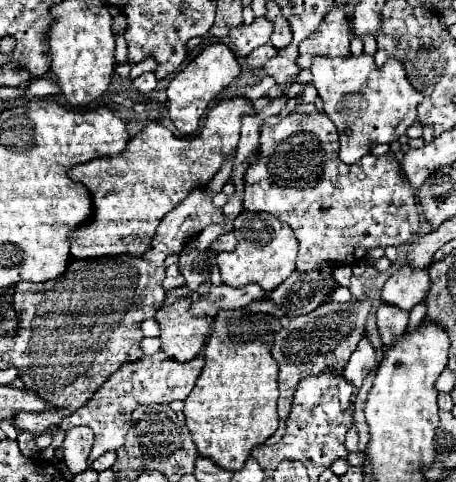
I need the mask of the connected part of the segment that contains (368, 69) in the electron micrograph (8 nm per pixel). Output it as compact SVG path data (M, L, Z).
M367 54L347 58L315 56L309 70L313 74L311 84L317 88L327 116L337 126L341 142L339 156L345 164L359 162L377 144L395 142L417 120L421 94L411 86L403 64L395 58L387 60L383 68L377 68Z

